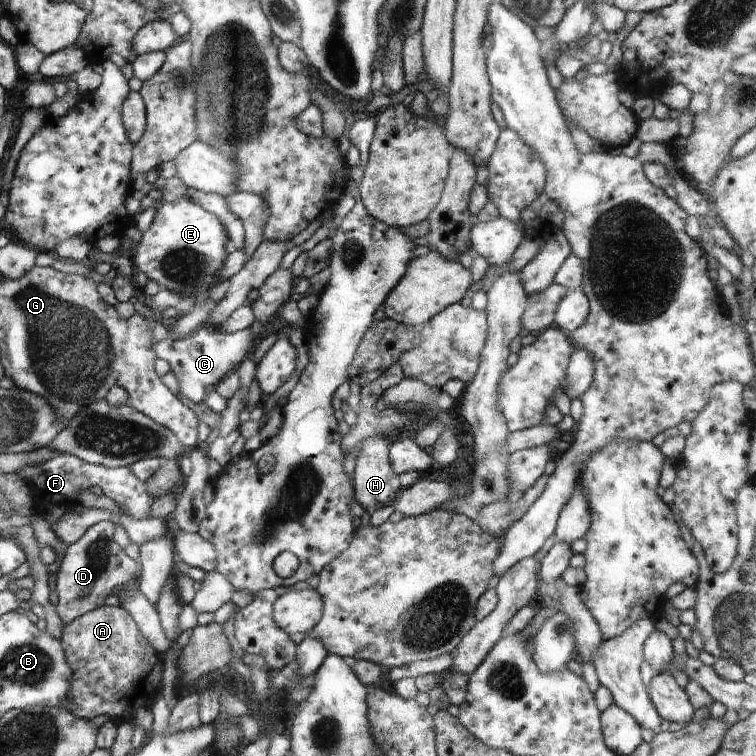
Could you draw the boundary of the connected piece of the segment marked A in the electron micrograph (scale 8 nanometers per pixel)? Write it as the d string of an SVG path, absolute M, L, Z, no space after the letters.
M100 605L71 623L63 625L60 641L66 662L71 666L72 671L71 683L66 696L68 704L65 708L72 711L78 718L90 721L96 716L106 716L120 726L126 721L134 721L136 709L140 706L151 709L153 699L162 688L164 657L152 648L127 610L121 606Z

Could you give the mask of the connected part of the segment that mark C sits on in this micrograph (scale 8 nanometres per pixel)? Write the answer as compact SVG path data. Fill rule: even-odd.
M202 326L184 338L170 338L153 344L153 351L158 359L164 359L171 366L179 384L179 392L194 404L200 404L205 394L230 373L254 351L254 345L259 338L250 336L250 329L226 333L224 330L216 332Z

